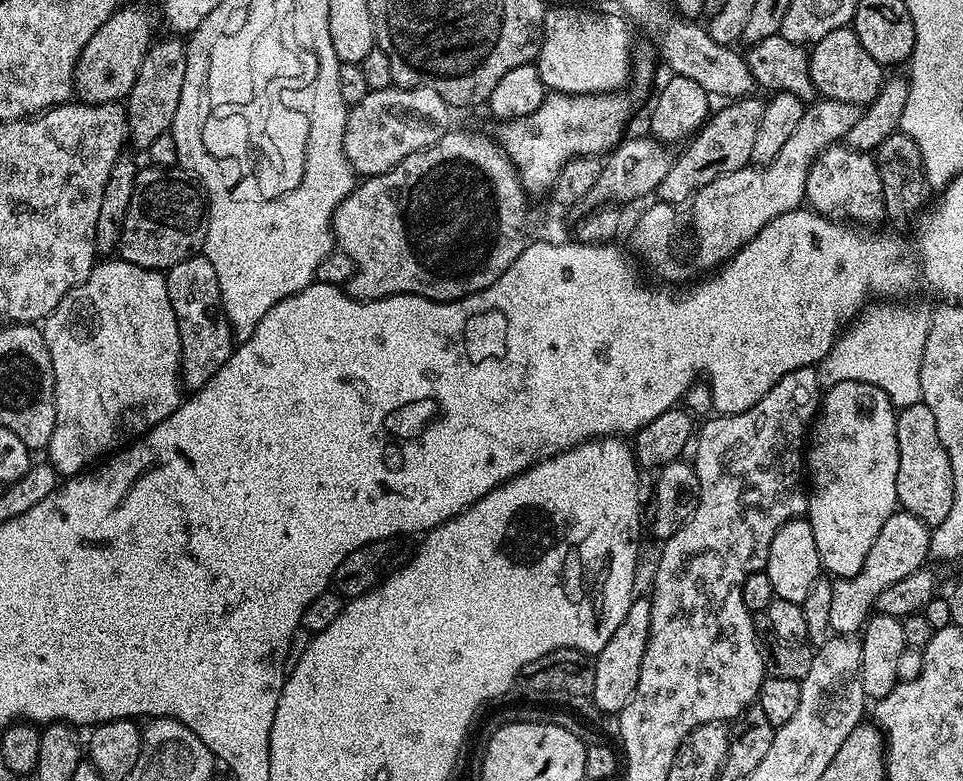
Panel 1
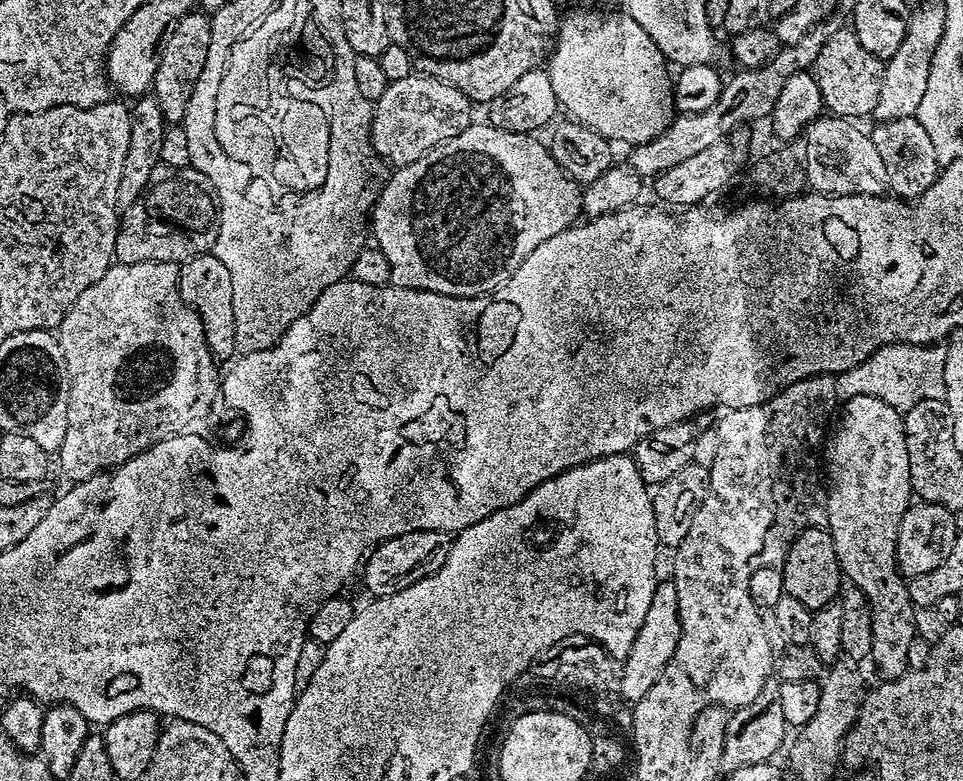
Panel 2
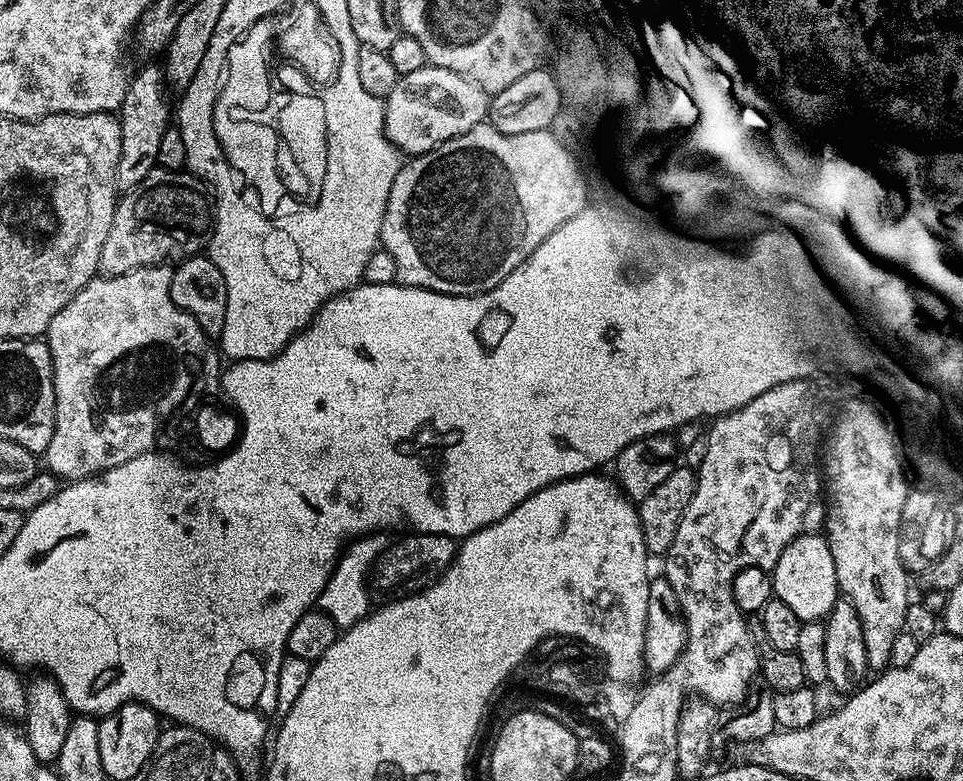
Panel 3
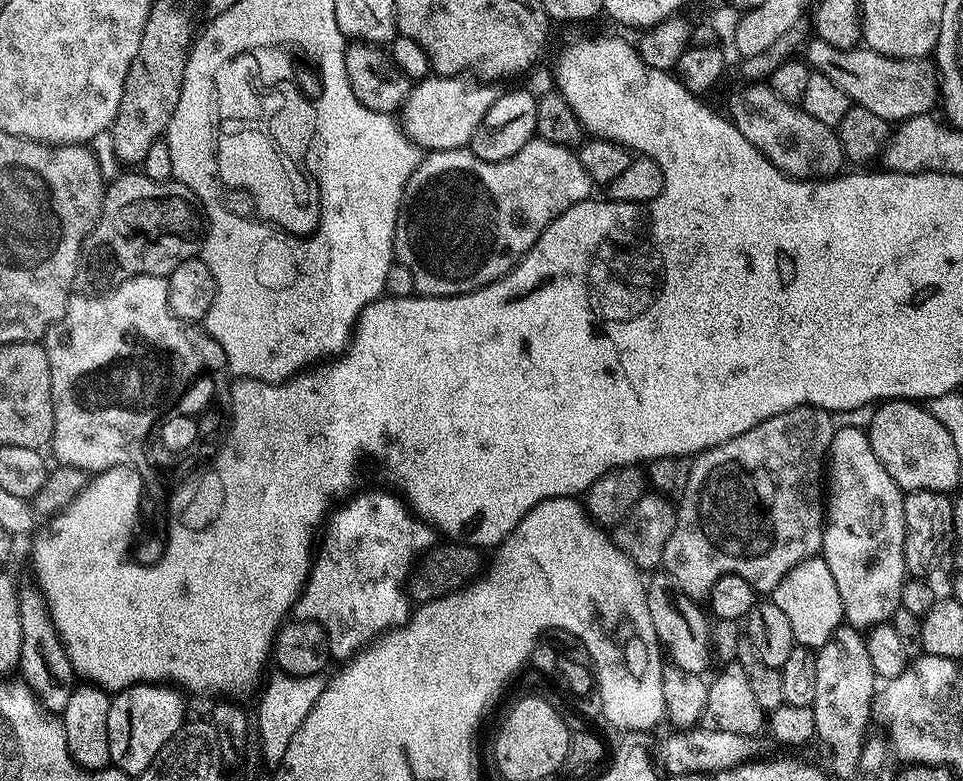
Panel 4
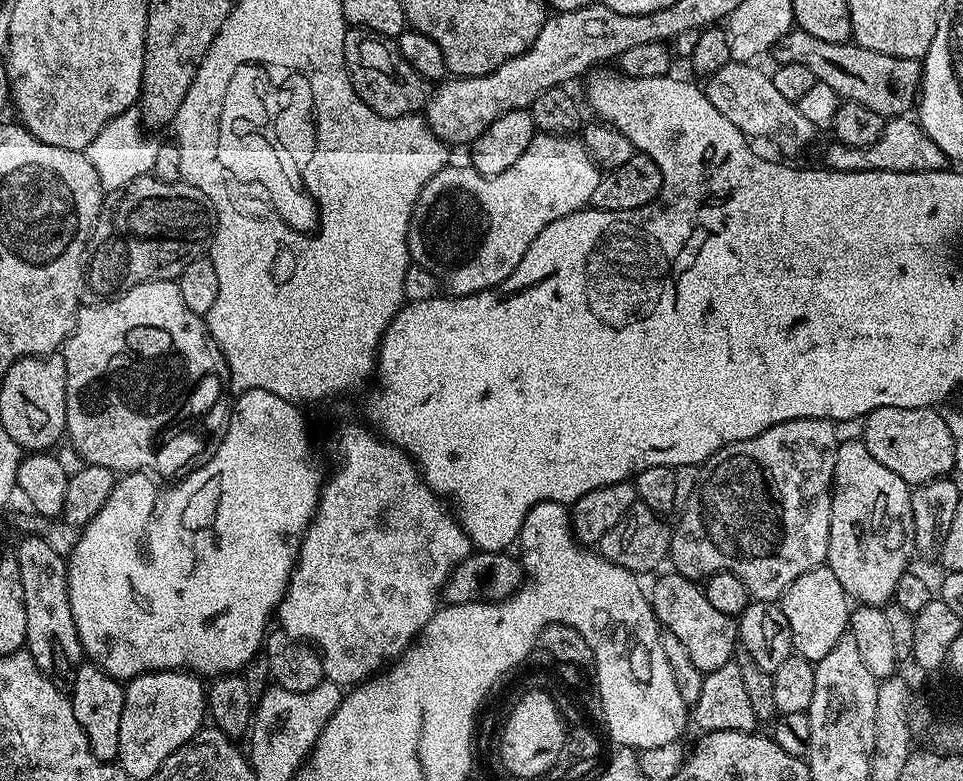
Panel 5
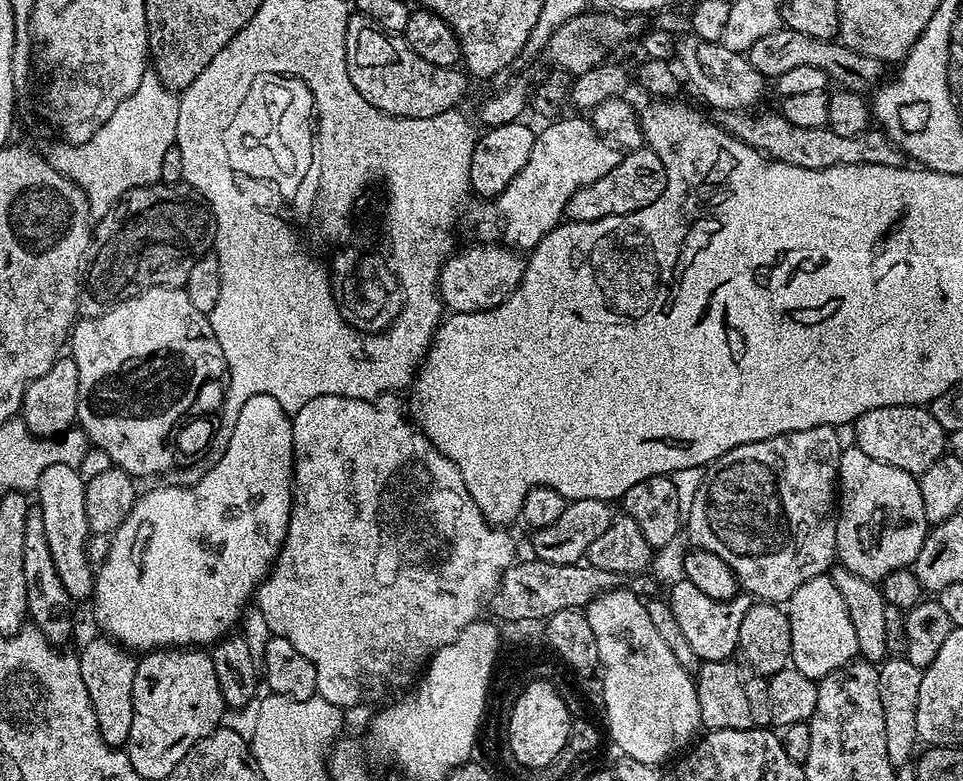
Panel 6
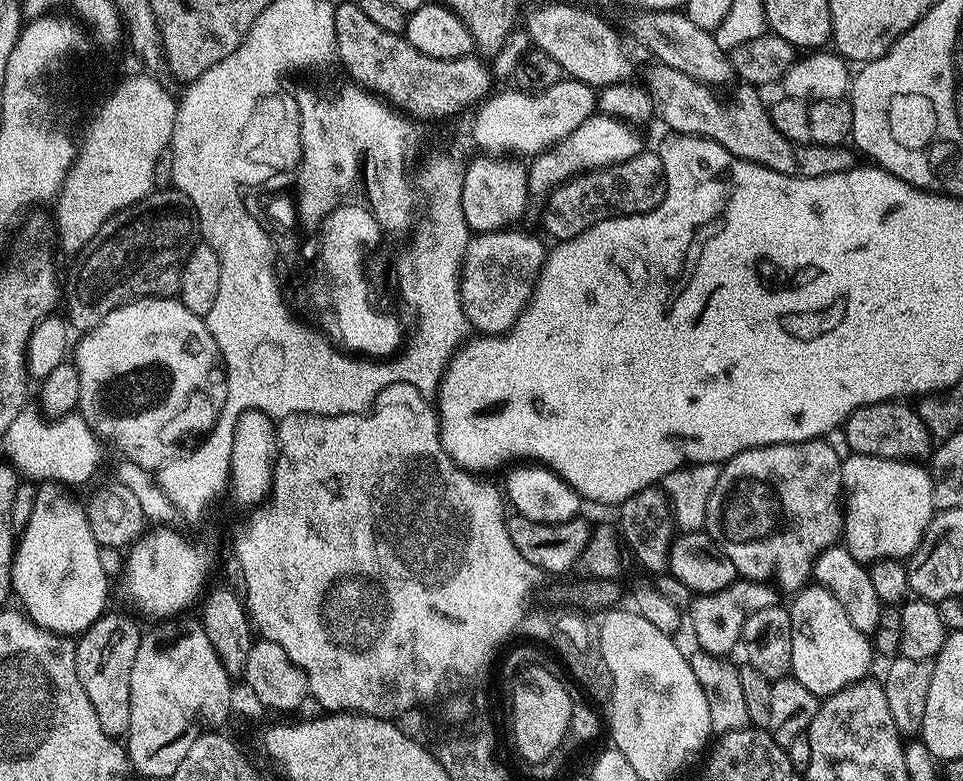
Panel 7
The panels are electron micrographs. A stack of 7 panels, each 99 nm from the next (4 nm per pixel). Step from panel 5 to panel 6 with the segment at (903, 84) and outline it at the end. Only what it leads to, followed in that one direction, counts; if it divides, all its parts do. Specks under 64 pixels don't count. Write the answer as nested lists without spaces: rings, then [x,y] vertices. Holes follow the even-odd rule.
[[[780,27],[772,34],[758,38],[746,54],[748,60],[759,73],[767,79],[775,80],[789,70],[799,66],[813,66],[822,70],[833,83],[840,83],[843,89],[851,92],[867,93],[873,91],[882,81],[885,63],[868,55],[852,51],[842,42],[820,40],[812,35],[801,34],[793,28]]]

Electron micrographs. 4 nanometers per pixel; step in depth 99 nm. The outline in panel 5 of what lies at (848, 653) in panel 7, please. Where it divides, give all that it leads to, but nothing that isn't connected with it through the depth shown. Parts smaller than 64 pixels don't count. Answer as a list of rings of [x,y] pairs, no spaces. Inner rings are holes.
[[[821,566],[810,570],[806,574],[795,577],[792,584],[784,592],[784,597],[778,600],[782,614],[786,614],[786,622],[790,622],[790,634],[792,635],[792,647],[795,655],[806,658],[810,661],[818,661],[826,658],[834,646],[849,631],[850,628],[850,597],[842,590],[842,582],[834,578],[834,570]]]

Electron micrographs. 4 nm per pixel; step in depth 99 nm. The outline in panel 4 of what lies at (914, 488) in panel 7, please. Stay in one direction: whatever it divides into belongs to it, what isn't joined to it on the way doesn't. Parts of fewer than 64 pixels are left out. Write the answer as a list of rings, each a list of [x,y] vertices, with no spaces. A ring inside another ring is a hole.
[[[837,427],[826,457],[826,519],[822,555],[826,566],[830,566],[830,574],[834,574],[838,594],[842,594],[844,620],[857,630],[871,630],[878,624],[889,623],[900,607],[906,579],[904,497],[905,493],[875,456],[867,431],[863,427]]]

